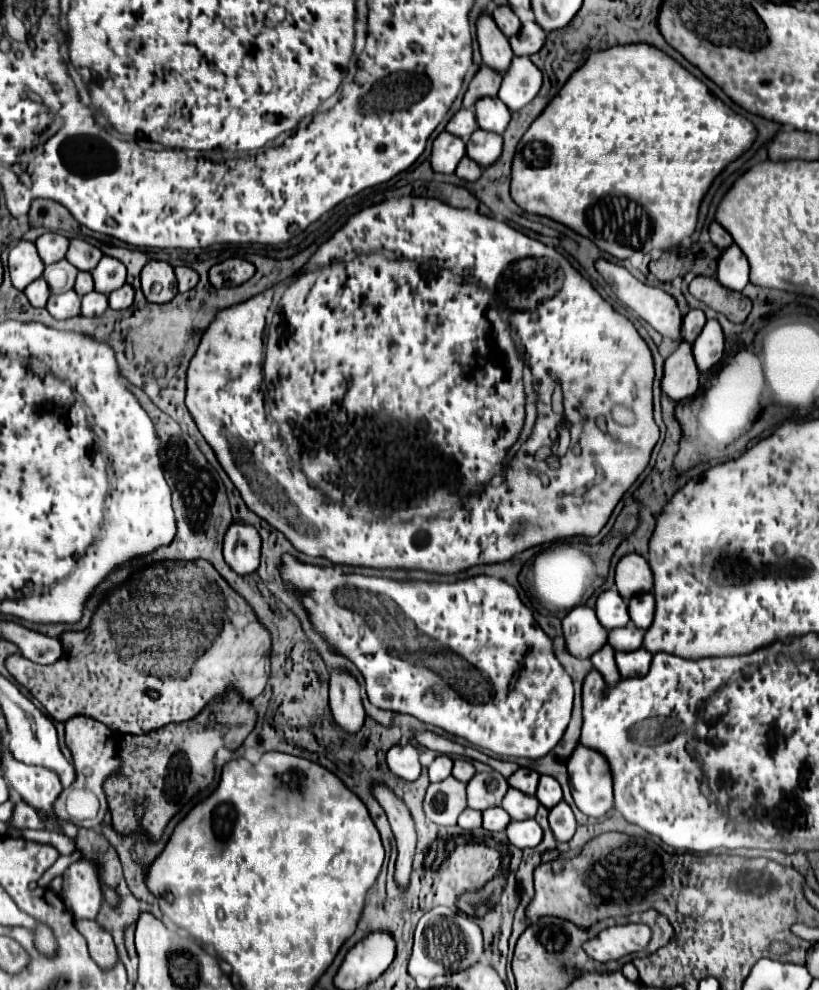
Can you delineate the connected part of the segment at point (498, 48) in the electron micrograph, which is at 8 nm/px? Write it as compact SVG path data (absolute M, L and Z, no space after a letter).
M483 14L477 20L477 40L483 56L483 64L493 68L499 74L505 74L513 60L513 50L509 40L501 34L497 24L493 22L491 14Z

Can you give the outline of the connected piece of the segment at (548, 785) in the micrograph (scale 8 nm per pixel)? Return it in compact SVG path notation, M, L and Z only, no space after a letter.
M541 776L535 798L537 798L545 808L553 808L553 806L557 806L557 804L563 800L559 782L557 782L553 776Z

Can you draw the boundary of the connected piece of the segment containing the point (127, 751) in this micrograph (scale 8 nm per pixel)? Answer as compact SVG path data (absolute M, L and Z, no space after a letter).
M229 692L223 700L215 700L209 708L205 708L191 722L169 724L145 736L127 734L121 740L121 758L125 758L125 774L121 774L121 778L109 778L109 782L105 782L105 794L107 794L109 810L113 816L113 830L117 834L127 836L141 828L143 832L147 832L147 836L153 842L161 840L165 826L181 810L181 806L187 804L191 798L195 798L201 790L205 790L213 782L213 774L215 774L213 758L217 750L223 746L229 750L237 750L247 738L247 734L253 730L255 718L257 714L251 708L251 704L243 702L235 692Z

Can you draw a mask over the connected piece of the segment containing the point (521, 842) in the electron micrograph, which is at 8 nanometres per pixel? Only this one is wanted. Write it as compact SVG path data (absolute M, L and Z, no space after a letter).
M521 820L521 822L509 822L509 826L505 828L507 838L513 846L517 848L533 848L541 842L543 838L543 830L535 820Z

